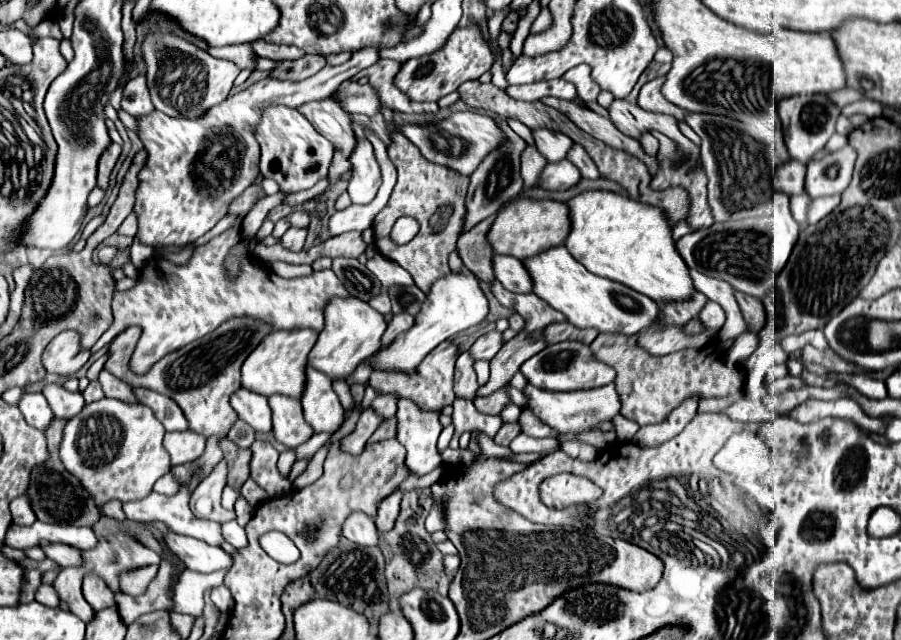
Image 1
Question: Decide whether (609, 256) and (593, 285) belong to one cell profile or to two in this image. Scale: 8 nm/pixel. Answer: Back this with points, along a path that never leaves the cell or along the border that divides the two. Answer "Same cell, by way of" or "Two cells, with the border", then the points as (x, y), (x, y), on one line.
Two cells, with the border (566, 245), (573, 258), (581, 262), (593, 274), (620, 282), (625, 286), (629, 286), (629, 288), (633, 288), (633, 290), (638, 290), (649, 298)

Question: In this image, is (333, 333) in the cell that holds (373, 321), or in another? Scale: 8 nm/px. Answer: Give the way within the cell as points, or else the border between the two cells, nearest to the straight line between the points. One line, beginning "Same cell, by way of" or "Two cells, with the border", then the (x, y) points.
Same cell, by way of (353, 326)

